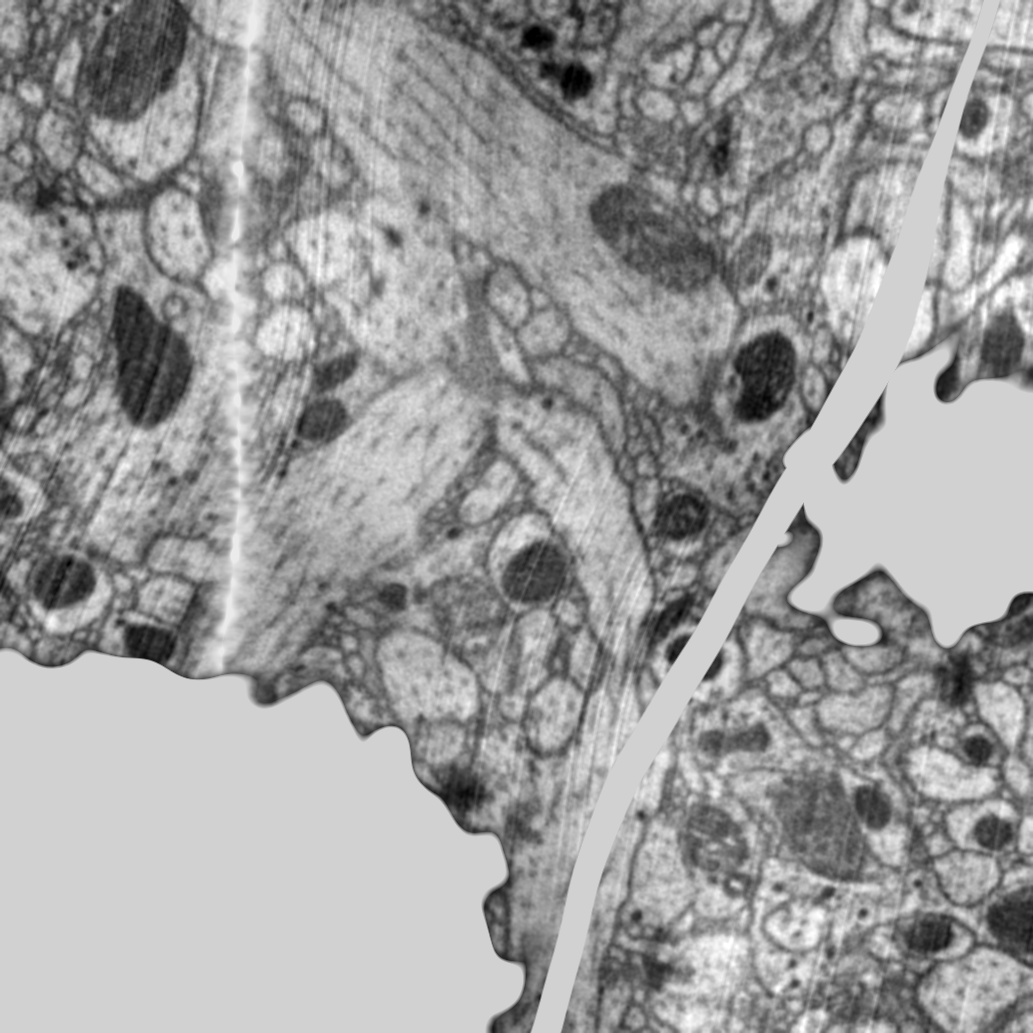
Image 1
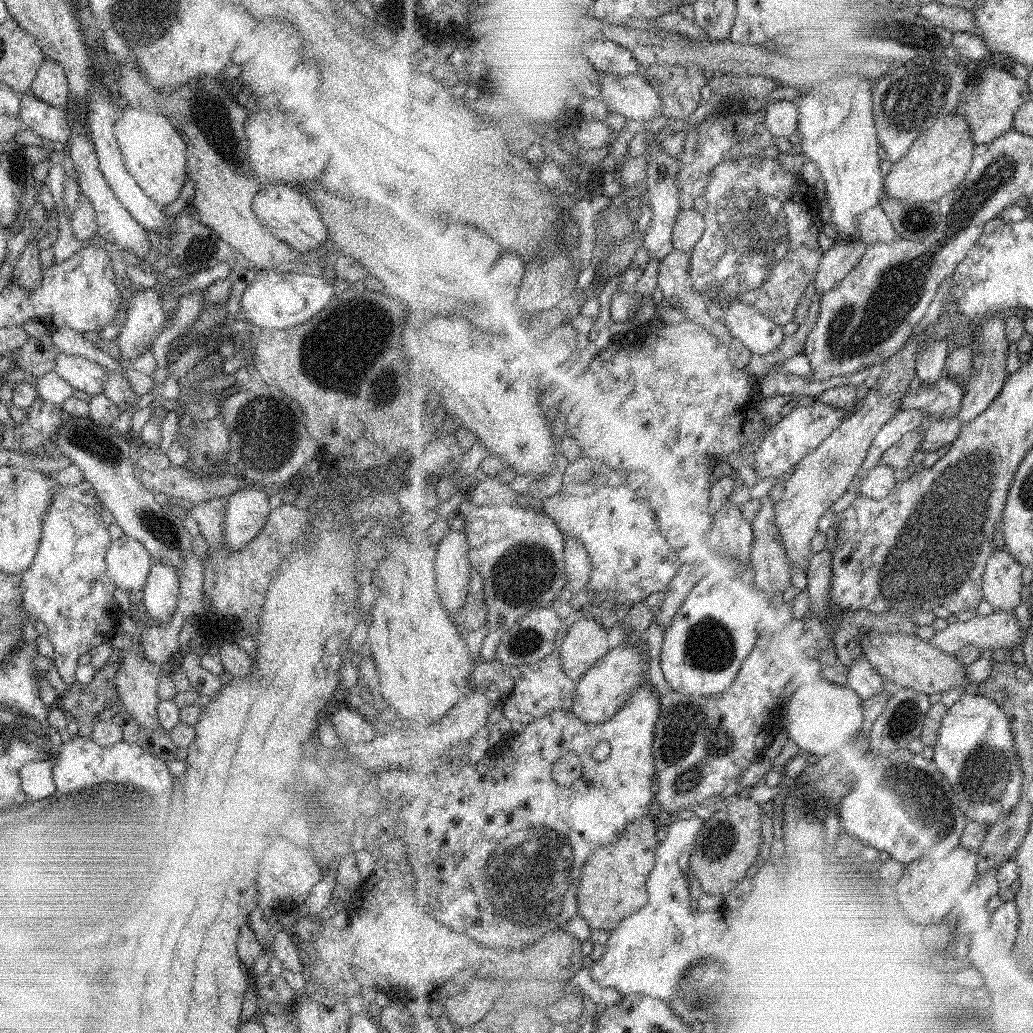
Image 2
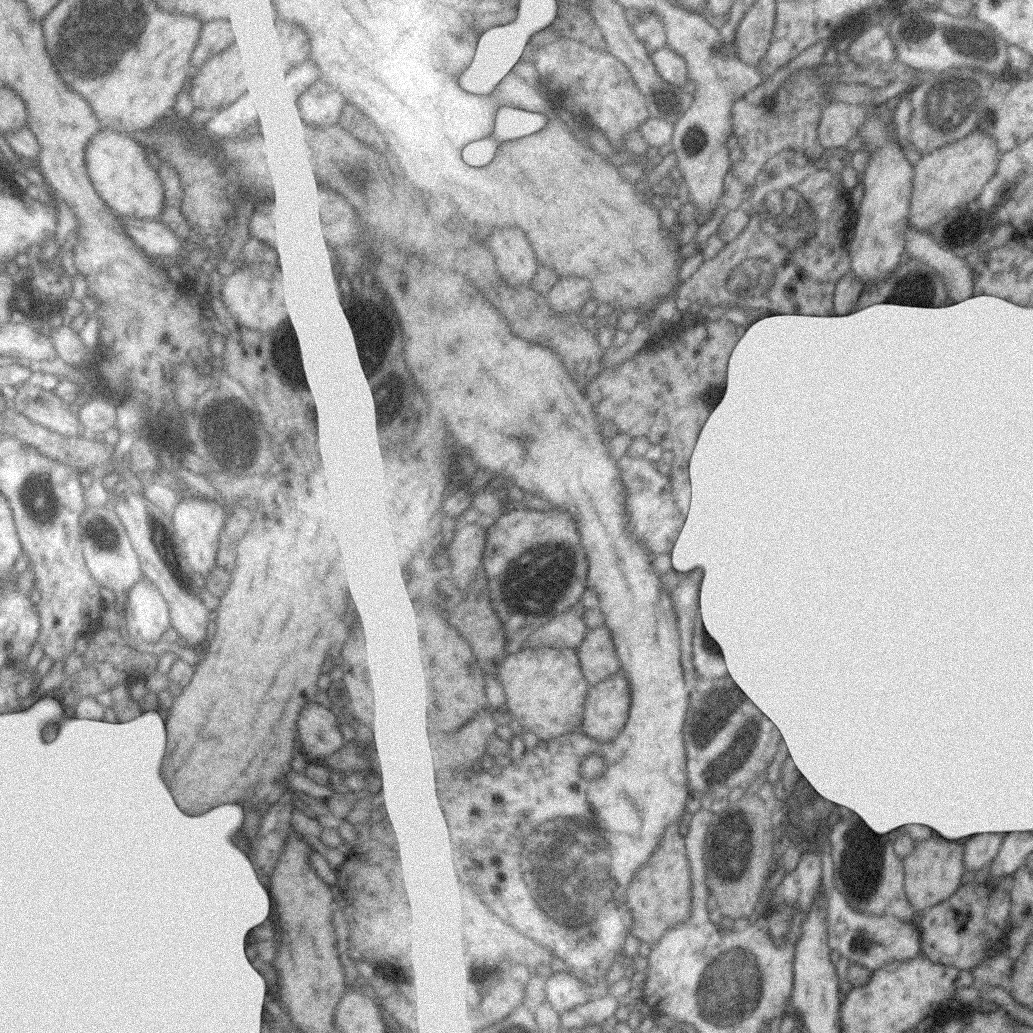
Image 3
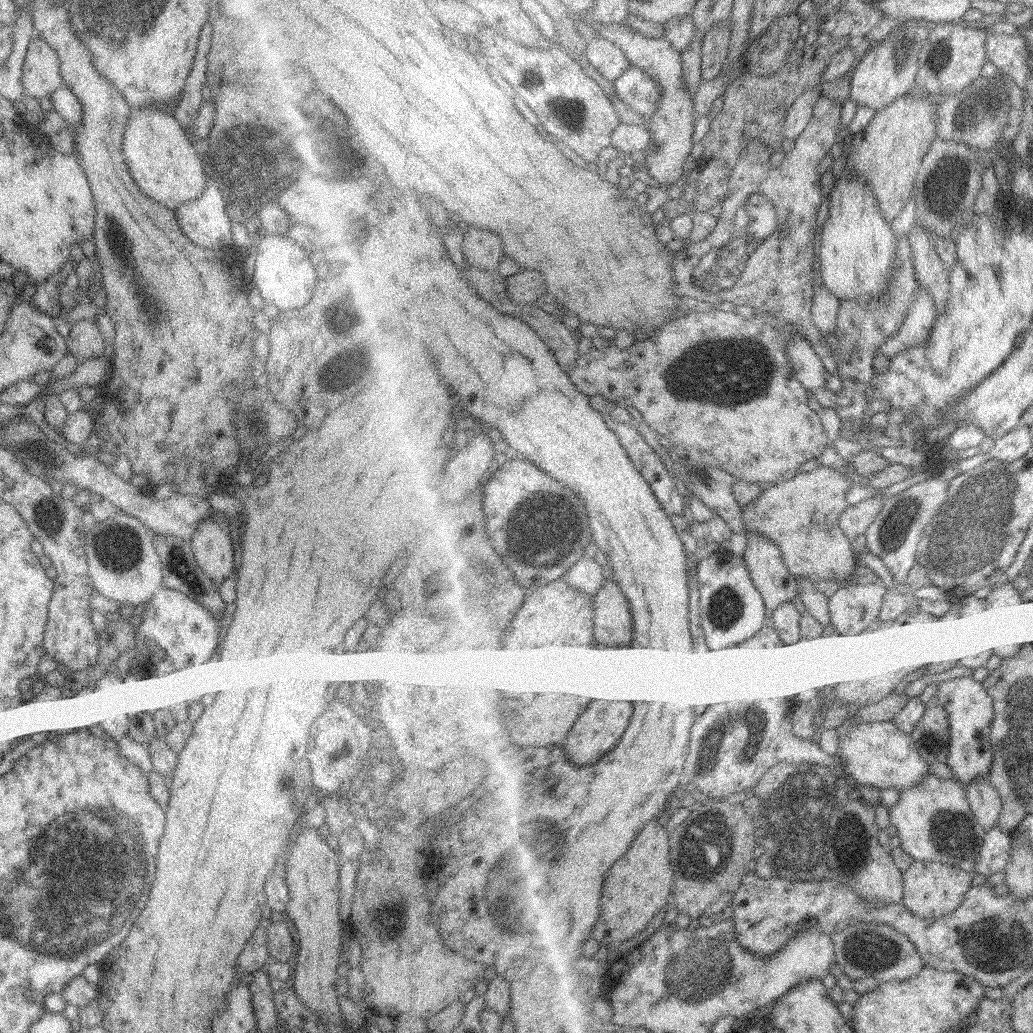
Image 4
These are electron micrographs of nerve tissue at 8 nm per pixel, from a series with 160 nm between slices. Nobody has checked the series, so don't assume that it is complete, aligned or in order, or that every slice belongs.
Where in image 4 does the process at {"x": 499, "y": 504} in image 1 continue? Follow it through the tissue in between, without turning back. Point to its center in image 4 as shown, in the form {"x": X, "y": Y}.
{"x": 467, "y": 470}

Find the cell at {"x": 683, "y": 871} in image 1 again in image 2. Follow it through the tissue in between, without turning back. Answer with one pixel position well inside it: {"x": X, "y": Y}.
{"x": 614, "y": 884}

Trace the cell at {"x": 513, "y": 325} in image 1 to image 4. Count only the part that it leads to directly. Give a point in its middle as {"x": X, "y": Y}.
{"x": 484, "y": 249}

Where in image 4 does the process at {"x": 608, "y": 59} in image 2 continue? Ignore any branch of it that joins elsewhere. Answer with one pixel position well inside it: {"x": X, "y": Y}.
{"x": 641, "y": 92}

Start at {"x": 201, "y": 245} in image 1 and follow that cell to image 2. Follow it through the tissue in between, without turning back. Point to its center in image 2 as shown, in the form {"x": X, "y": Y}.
{"x": 154, "y": 155}

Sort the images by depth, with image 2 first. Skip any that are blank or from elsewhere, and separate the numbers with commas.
2, 3, 4, 1

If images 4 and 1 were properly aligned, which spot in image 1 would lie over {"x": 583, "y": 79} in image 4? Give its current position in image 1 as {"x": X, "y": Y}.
{"x": 585, "y": 41}

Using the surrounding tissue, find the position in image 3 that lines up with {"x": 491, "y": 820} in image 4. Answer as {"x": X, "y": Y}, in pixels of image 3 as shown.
{"x": 518, "y": 799}

